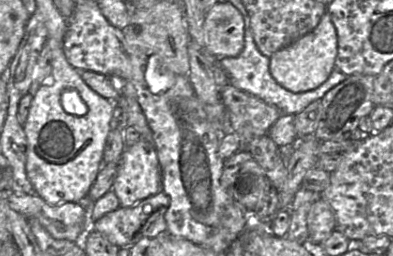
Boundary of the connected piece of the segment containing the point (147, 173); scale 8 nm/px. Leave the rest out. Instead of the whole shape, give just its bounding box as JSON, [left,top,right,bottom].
[112,138,162,207]

